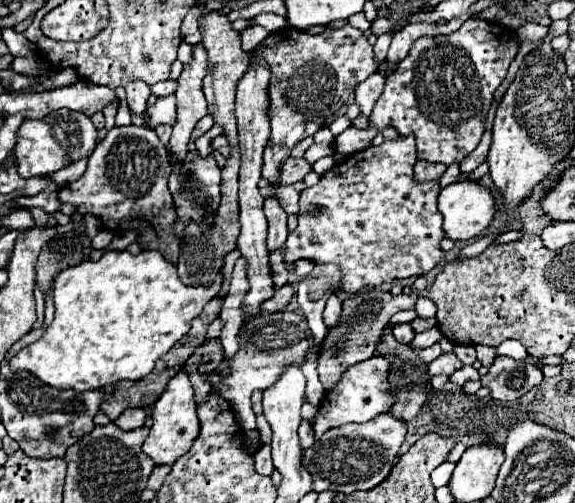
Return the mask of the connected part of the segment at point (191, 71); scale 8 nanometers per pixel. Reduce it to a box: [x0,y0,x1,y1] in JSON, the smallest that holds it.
[168,44,208,166]

